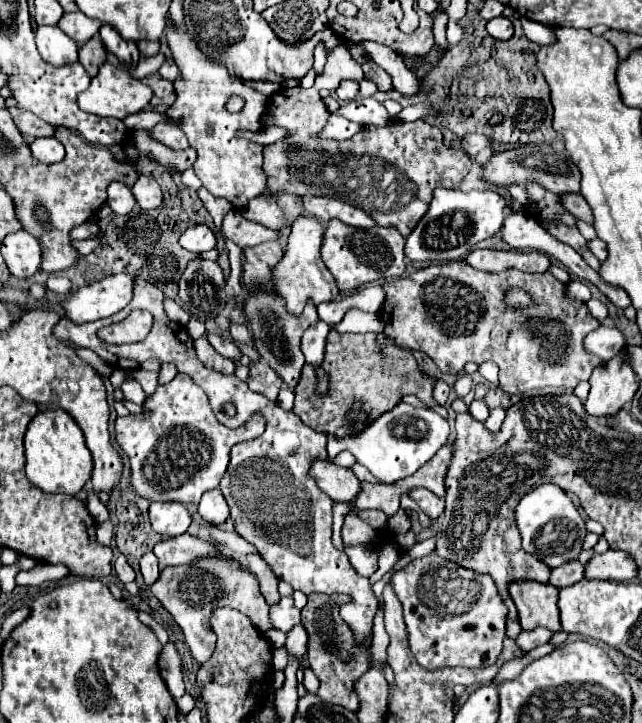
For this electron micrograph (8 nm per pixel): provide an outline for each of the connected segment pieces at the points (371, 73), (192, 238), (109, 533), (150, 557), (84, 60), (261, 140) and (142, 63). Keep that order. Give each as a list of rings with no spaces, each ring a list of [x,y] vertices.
[[[369,60],[362,65],[362,70],[366,78],[371,79],[376,83],[379,91],[387,92],[393,89],[390,76],[372,60]]]
[[[194,225],[188,227],[182,237],[180,237],[180,245],[192,253],[204,253],[216,247],[216,237],[214,233],[206,227],[206,225]]]
[[[105,521],[96,526],[96,537],[98,537],[98,541],[100,541],[102,545],[110,545],[110,541],[112,541],[114,537],[113,529],[114,527],[111,521]]]
[[[152,551],[142,555],[140,571],[142,571],[142,577],[144,577],[146,585],[152,585],[158,579],[158,559],[156,559],[156,555]]]
[[[92,37],[90,41],[86,41],[80,47],[80,55],[78,61],[84,65],[84,69],[90,73],[90,77],[96,77],[100,65],[106,61],[106,47],[102,45],[100,37]]]
[[[264,127],[258,133],[248,133],[248,139],[252,139],[258,145],[270,145],[284,137],[286,137],[286,131],[282,127]]]
[[[162,53],[154,55],[154,57],[140,59],[140,61],[138,61],[138,65],[136,65],[136,69],[130,69],[130,75],[132,75],[132,77],[136,77],[136,79],[148,77],[148,75],[152,75],[152,73],[156,73],[156,71],[160,69],[160,65],[164,63],[164,59],[166,59],[166,57],[164,57]]]

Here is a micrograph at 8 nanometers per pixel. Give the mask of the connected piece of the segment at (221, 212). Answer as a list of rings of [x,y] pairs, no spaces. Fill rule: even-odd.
[[[200,189],[200,191],[198,191],[198,197],[200,197],[202,203],[206,205],[206,209],[208,209],[208,213],[212,215],[216,227],[220,227],[224,215],[232,209],[232,205],[230,205],[226,199],[222,199],[222,197],[214,197],[214,195],[212,195],[210,191],[206,191],[206,189]]]

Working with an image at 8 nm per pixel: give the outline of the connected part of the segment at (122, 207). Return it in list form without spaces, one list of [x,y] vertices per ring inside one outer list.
[[[110,183],[110,187],[108,187],[108,201],[106,203],[112,207],[112,211],[116,215],[126,215],[136,205],[132,189],[128,185],[124,185],[124,183]]]

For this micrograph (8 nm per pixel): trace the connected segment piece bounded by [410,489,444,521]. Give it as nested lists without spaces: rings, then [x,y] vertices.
[[[414,489],[412,493],[410,493],[410,497],[420,505],[420,509],[434,521],[434,519],[438,519],[438,515],[444,511],[444,501],[438,497],[438,495],[434,495],[432,491],[428,491],[428,489]]]

